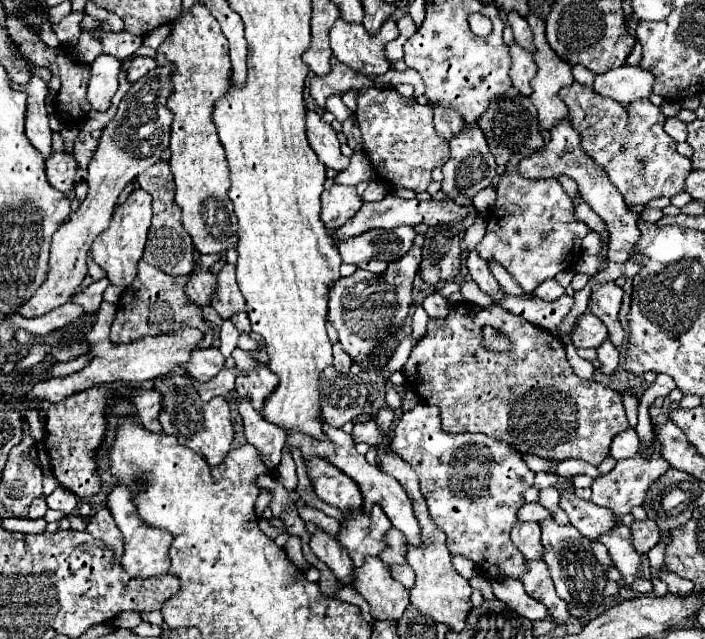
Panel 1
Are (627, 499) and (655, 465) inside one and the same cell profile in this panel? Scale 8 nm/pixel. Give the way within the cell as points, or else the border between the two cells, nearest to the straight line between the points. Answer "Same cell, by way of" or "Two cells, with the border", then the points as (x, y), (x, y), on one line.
Same cell, by way of (625, 491), (636, 485)

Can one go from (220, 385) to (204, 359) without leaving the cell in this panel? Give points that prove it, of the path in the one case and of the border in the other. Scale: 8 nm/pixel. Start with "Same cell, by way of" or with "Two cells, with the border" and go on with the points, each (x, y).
Two cells, with the border (190, 378), (196, 379), (198, 382), (201, 383), (206, 383), (207, 381), (210, 381), (213, 377), (216, 377), (224, 368)

